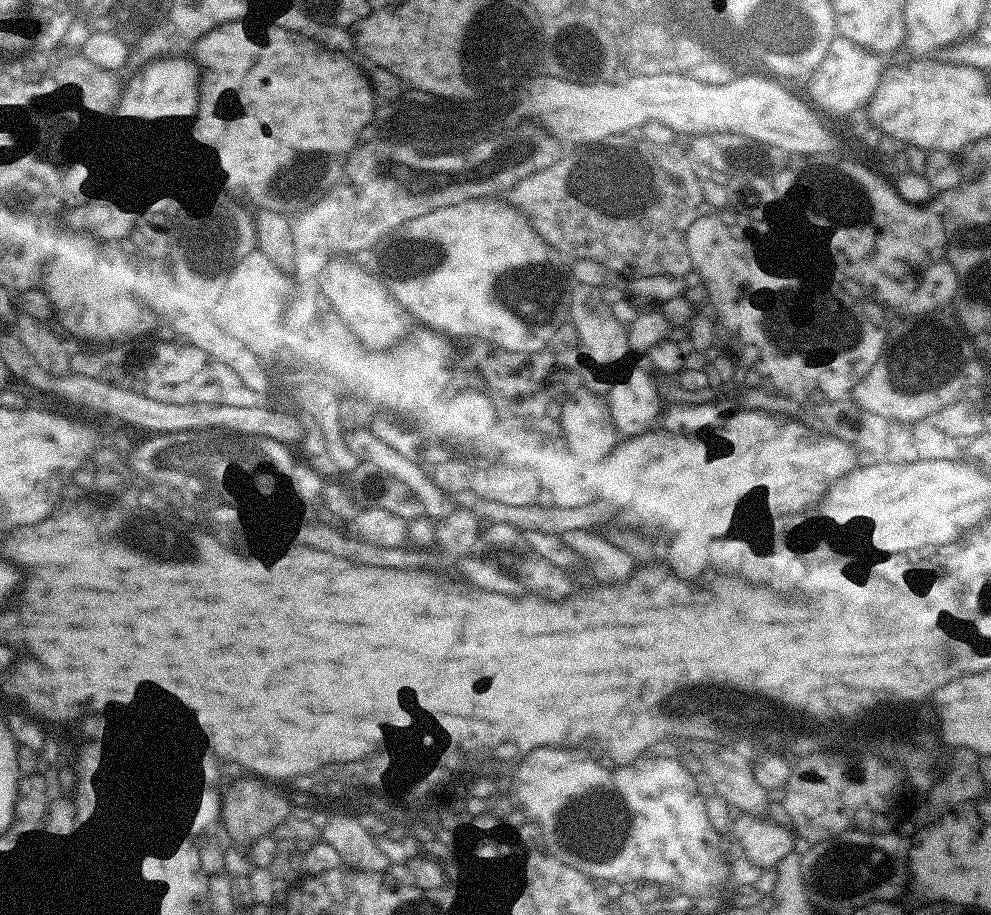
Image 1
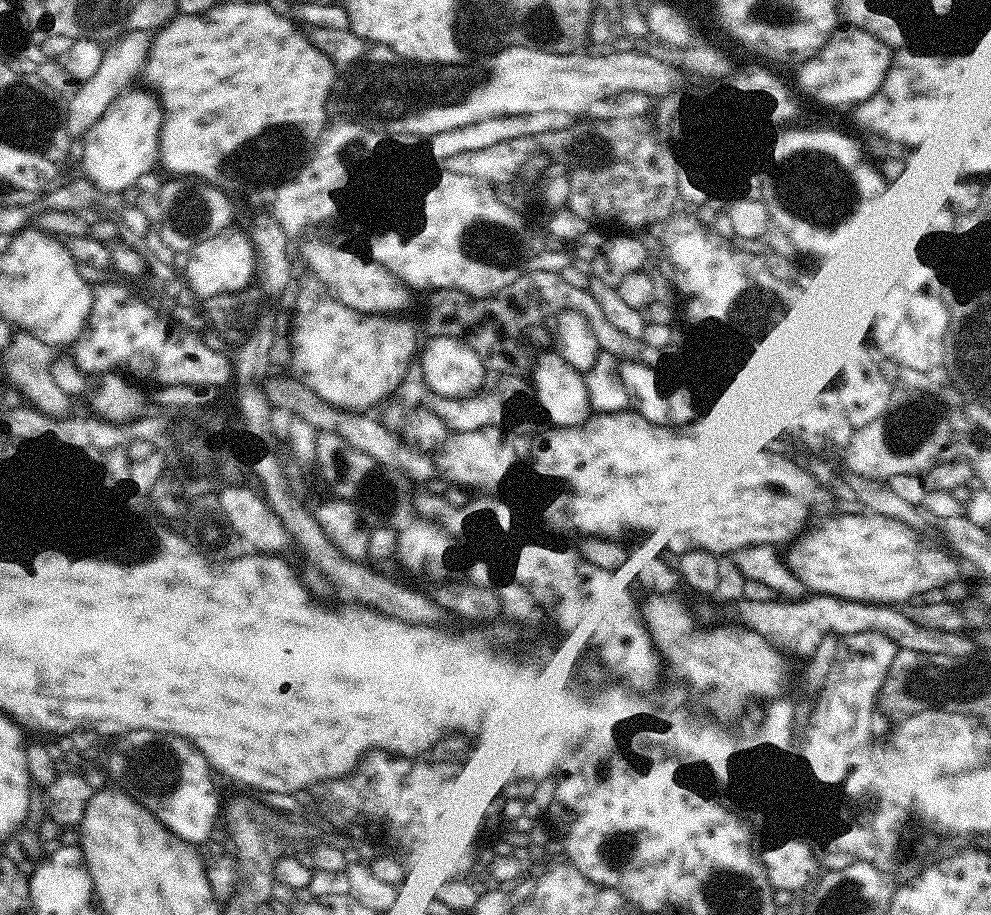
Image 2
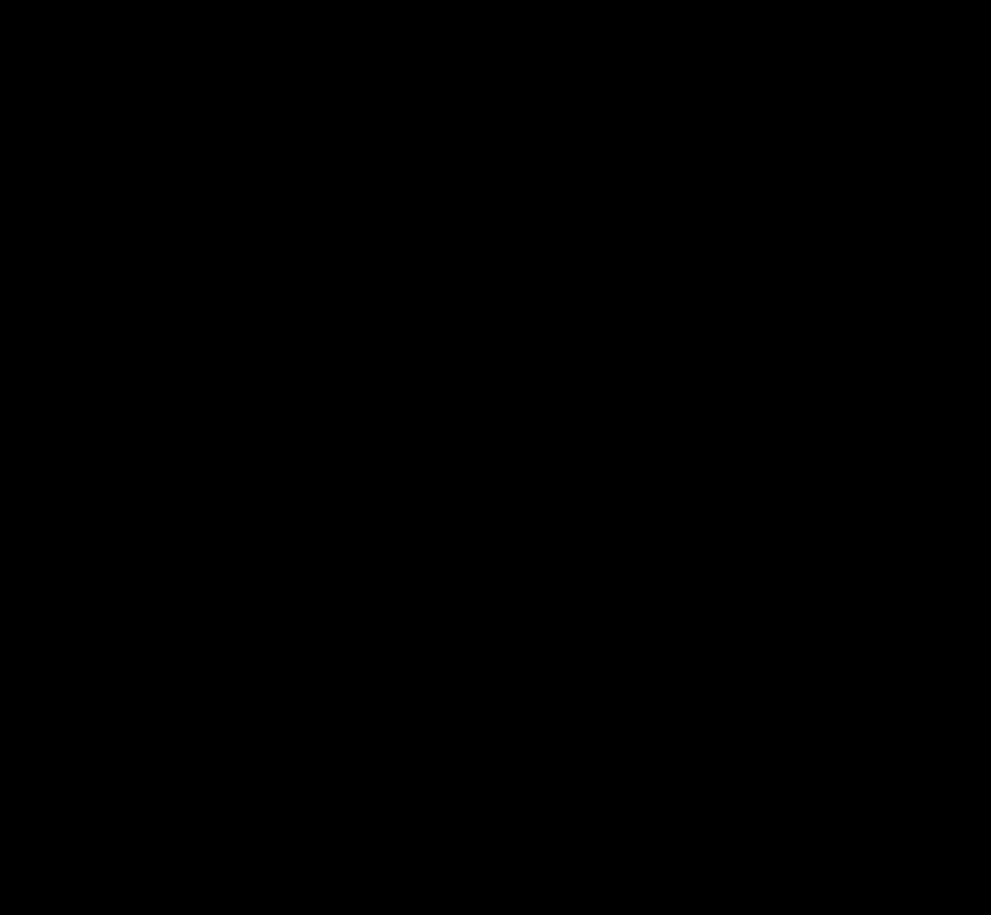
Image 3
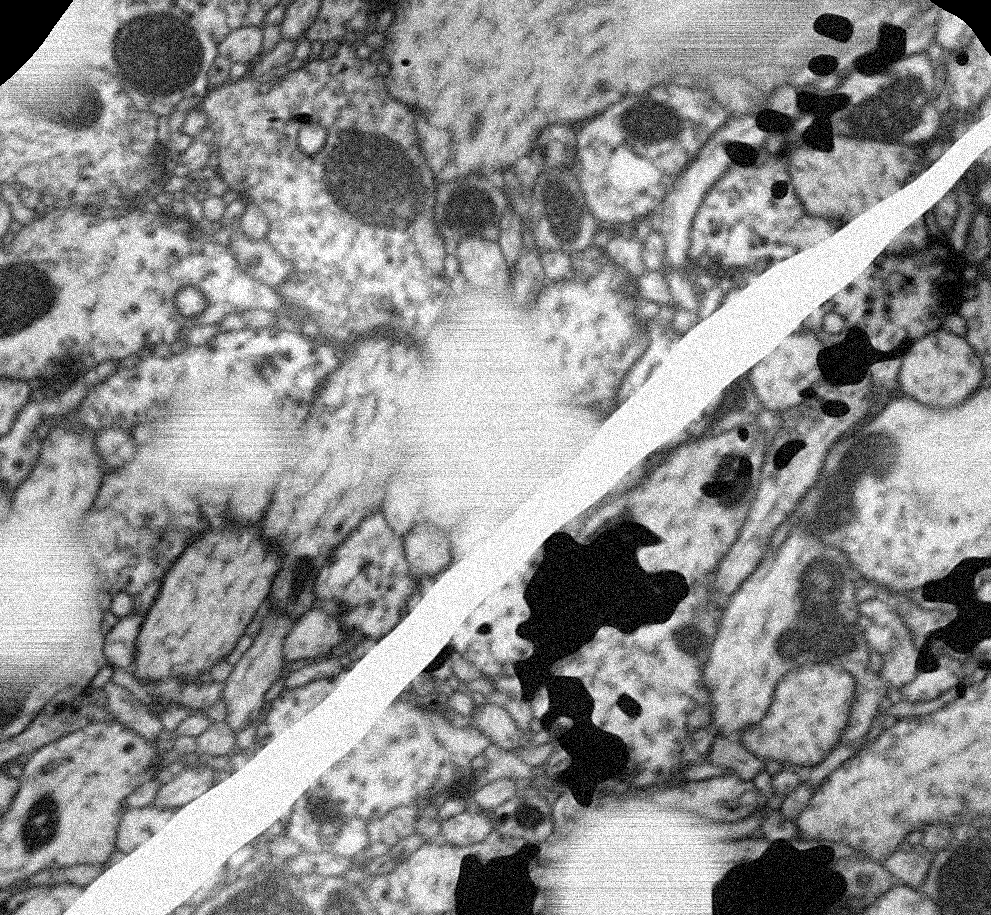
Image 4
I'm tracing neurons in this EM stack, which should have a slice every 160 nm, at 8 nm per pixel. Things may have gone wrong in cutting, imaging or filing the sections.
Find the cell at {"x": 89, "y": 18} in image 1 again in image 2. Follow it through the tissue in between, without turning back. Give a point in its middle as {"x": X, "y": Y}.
{"x": 95, "y": 11}

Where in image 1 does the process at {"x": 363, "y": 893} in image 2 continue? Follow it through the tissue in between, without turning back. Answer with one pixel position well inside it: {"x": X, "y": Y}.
{"x": 359, "y": 851}

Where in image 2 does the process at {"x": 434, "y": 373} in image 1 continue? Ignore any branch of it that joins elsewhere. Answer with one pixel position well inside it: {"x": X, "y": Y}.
{"x": 353, "y": 358}

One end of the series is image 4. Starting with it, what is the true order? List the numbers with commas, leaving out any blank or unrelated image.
4, 2, 1

